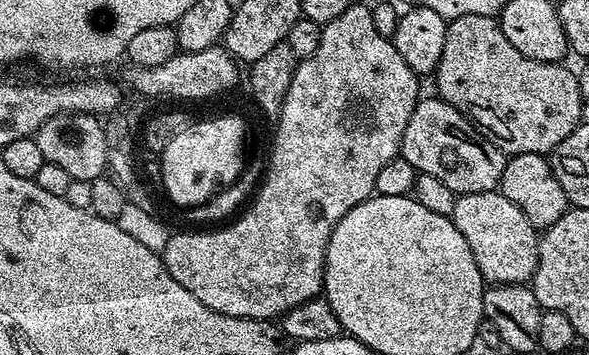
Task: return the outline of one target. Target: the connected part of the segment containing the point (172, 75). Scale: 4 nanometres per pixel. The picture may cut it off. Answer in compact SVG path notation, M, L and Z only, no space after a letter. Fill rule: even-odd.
M216 45L200 51L179 51L165 65L135 67L131 83L143 95L164 95L167 99L211 99L227 91L239 79L240 64L227 52L226 47Z

